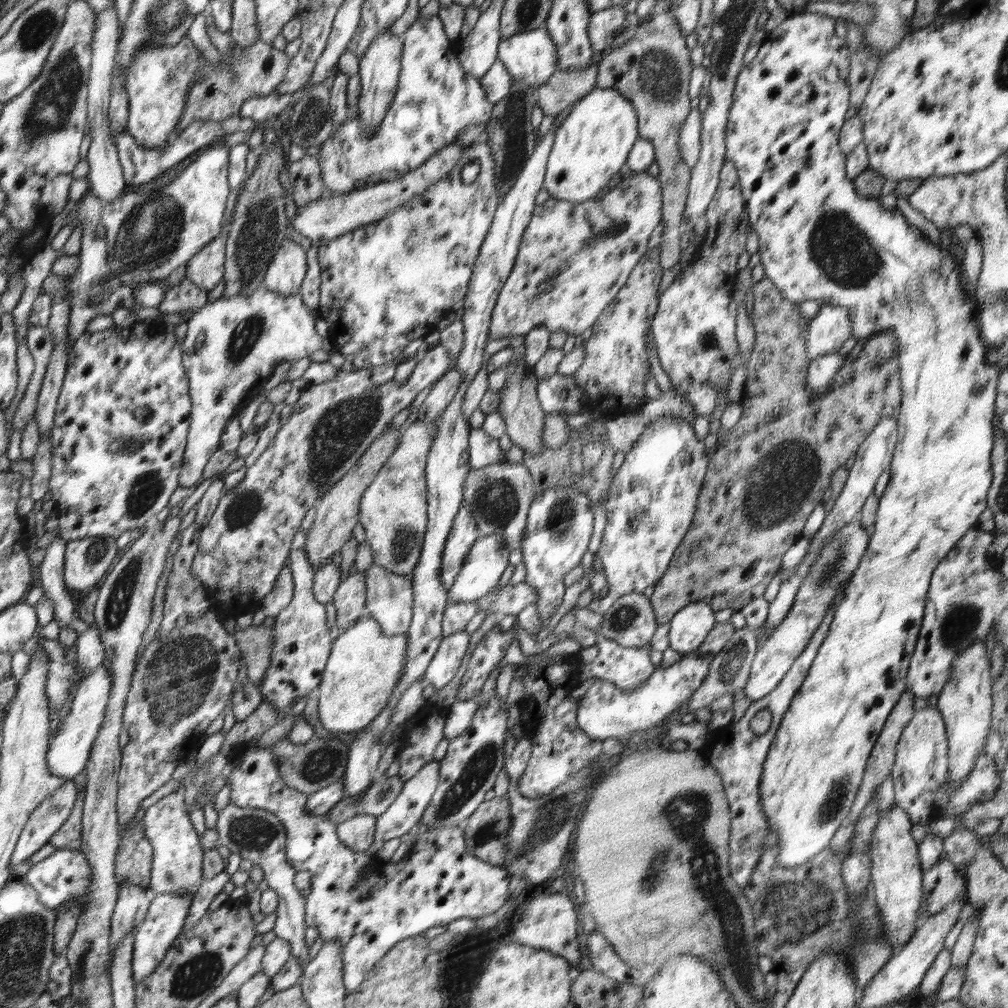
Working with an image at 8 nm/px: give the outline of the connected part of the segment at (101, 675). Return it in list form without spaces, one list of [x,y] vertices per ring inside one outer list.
[[[103,664],[98,665],[88,677],[84,677],[77,690],[72,707],[67,718],[58,725],[56,736],[51,739],[50,750],[47,752],[47,764],[51,774],[74,779],[85,770],[85,765],[99,734],[102,722],[107,714],[107,704],[110,702],[112,688],[115,687],[111,668]]]

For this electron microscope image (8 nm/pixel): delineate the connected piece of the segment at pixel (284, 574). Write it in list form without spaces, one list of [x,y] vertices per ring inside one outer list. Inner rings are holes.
[[[285,562],[285,567],[282,569],[276,580],[276,586],[270,594],[266,594],[262,598],[260,608],[253,614],[252,625],[261,625],[265,619],[276,617],[282,610],[287,609],[288,604],[291,604],[294,591],[294,578],[289,562]]]

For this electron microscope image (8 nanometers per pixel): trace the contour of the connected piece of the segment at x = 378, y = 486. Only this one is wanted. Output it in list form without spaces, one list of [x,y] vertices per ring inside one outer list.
[[[416,420],[404,432],[400,444],[395,448],[378,474],[372,479],[366,494],[362,498],[362,510],[359,511],[359,523],[365,530],[366,542],[372,549],[374,563],[387,572],[405,576],[415,571],[416,564],[422,556],[424,540],[426,540],[426,481],[424,466],[426,456],[430,454],[431,442],[435,435],[434,420]]]

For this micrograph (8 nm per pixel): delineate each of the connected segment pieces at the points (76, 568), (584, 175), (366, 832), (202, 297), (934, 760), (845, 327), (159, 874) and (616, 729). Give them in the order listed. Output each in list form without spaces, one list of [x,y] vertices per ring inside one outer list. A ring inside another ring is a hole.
[[[112,536],[68,541],[64,554],[65,586],[78,591],[92,589],[108,574],[116,554],[118,548]]]
[[[596,87],[570,108],[566,120],[560,124],[547,160],[543,187],[553,199],[568,200],[574,204],[599,197],[610,178],[625,166],[630,149],[638,139],[638,118],[632,104],[614,89]]]
[[[357,815],[338,823],[336,834],[348,848],[366,852],[375,842],[378,819],[371,815]]]
[[[183,279],[180,284],[166,290],[164,299],[157,308],[161,314],[174,314],[174,312],[182,314],[187,310],[195,312],[208,303],[208,293],[190,279]]]
[[[929,706],[915,711],[901,734],[891,770],[895,804],[908,814],[912,824],[928,825],[932,805],[948,768],[948,741],[945,722],[937,708]]]
[[[825,304],[808,323],[806,352],[809,362],[817,356],[838,352],[852,338],[851,316],[847,308]]]
[[[181,785],[178,791],[161,798],[155,804],[144,810],[145,835],[154,848],[154,866],[151,868],[150,893],[152,895],[177,892],[177,894],[195,894],[202,884],[202,850],[200,836],[190,824],[190,818],[184,810],[184,789]]]
[[[692,652],[664,668],[654,670],[650,679],[636,691],[622,693],[612,682],[598,679],[581,699],[577,710],[577,723],[590,738],[604,741],[607,738],[618,739],[638,734],[656,724],[666,723],[667,716],[677,708],[689,702],[692,695],[708,675],[714,655]]]

